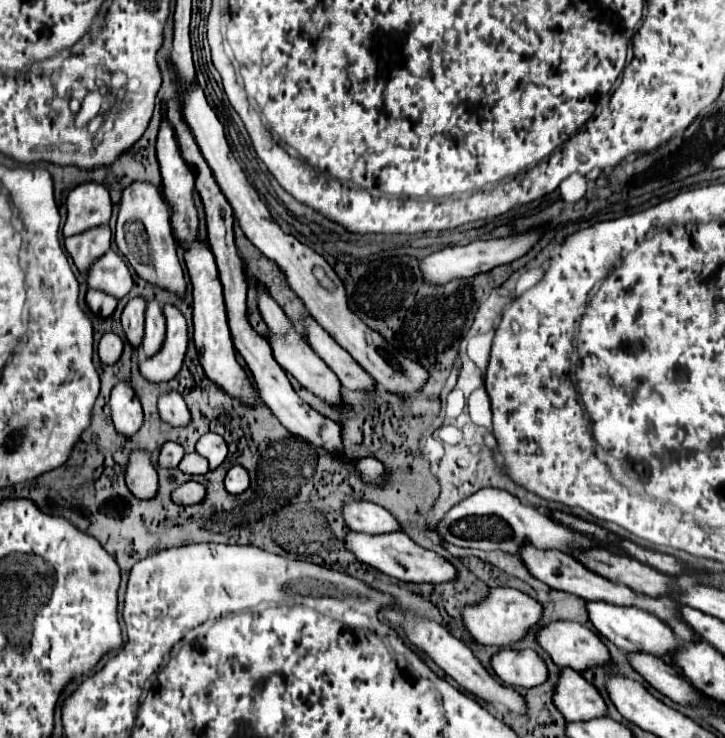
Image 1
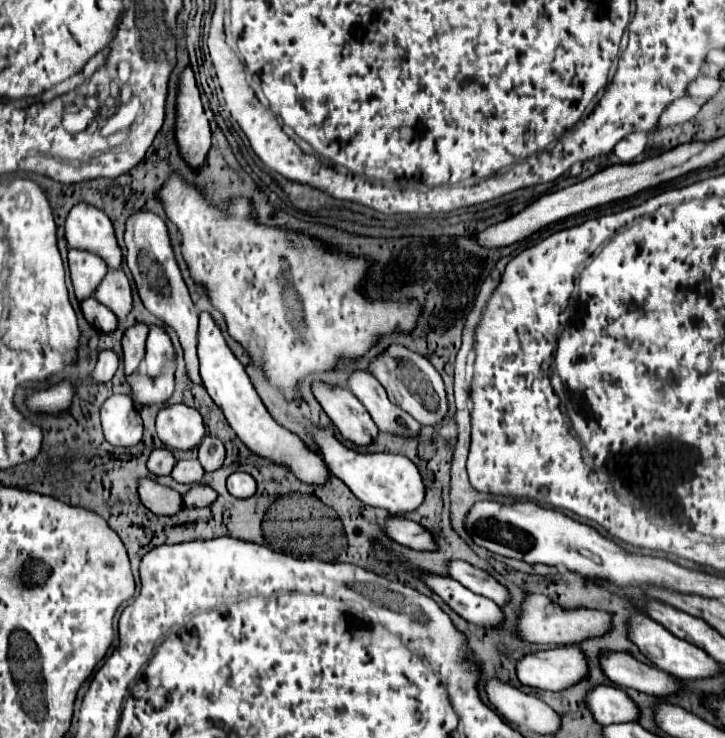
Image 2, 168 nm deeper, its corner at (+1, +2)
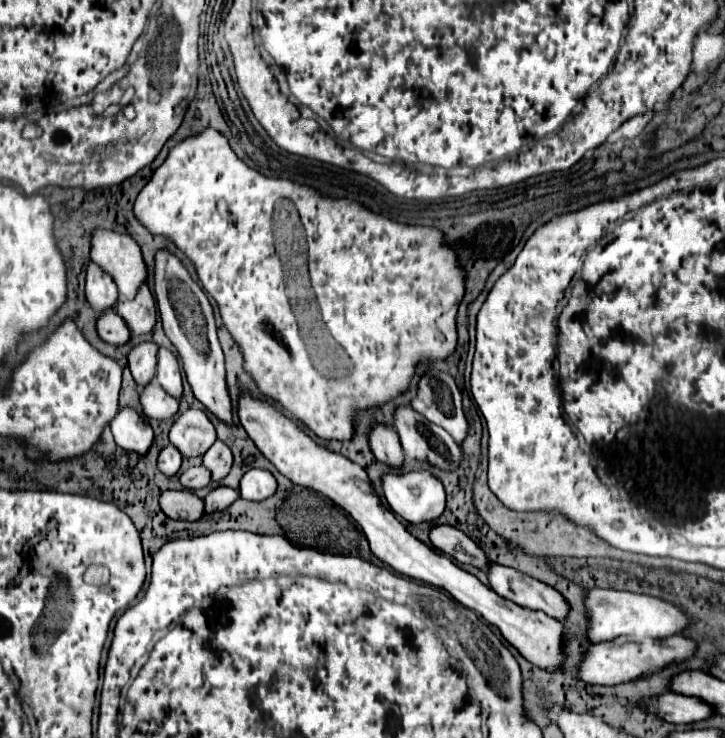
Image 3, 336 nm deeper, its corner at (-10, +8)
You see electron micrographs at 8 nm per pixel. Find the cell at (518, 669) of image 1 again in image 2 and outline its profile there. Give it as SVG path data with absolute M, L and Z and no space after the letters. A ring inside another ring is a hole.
M549 648L523 656L515 674L521 684L537 690L563 690L587 674L587 662L577 648Z

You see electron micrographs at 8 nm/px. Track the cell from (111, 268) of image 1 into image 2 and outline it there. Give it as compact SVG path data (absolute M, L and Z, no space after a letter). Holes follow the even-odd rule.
M121 268L109 270L101 280L101 284L97 286L97 290L93 292L93 296L101 304L105 304L119 320L125 320L125 316L131 310L131 302L133 302L131 284Z

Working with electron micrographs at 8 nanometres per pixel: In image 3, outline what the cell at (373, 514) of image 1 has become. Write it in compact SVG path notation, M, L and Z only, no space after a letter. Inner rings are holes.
M436 526L430 532L430 540L434 544L434 548L442 550L444 554L452 556L454 560L462 562L462 564L472 564L482 572L488 572L490 568L490 560L484 554L484 550L464 532L460 532L458 528L452 526Z

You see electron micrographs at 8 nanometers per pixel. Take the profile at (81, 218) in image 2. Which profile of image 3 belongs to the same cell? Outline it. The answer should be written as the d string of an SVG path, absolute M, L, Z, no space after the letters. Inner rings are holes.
M96 230L92 236L92 262L112 276L118 292L128 300L132 300L140 284L148 280L140 246L128 234Z

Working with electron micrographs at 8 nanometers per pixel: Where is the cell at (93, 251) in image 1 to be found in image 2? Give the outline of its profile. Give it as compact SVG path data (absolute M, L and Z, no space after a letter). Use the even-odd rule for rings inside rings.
M69 248L69 270L77 300L89 298L95 286L107 274L107 266L101 262L101 258L97 258L97 254L89 254L87 250L77 248Z

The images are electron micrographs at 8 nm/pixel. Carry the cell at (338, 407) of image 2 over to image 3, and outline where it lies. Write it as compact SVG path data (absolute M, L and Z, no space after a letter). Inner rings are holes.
M376 426L370 432L370 446L374 456L390 468L400 468L404 464L404 452L400 446L400 438L392 428Z

